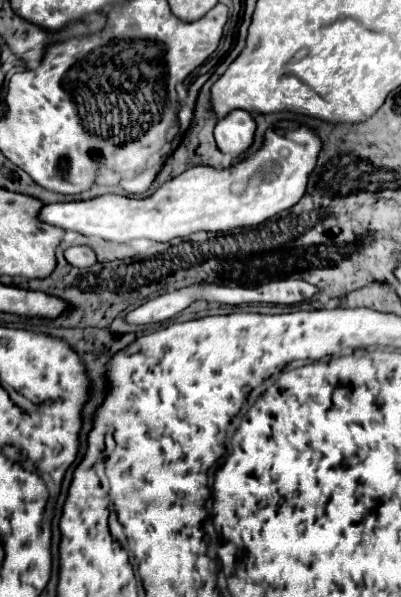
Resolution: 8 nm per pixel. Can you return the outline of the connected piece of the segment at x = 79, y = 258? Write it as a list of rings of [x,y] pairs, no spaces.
[[[70,246],[64,250],[64,258],[76,268],[88,268],[96,262],[96,256],[88,246]]]

